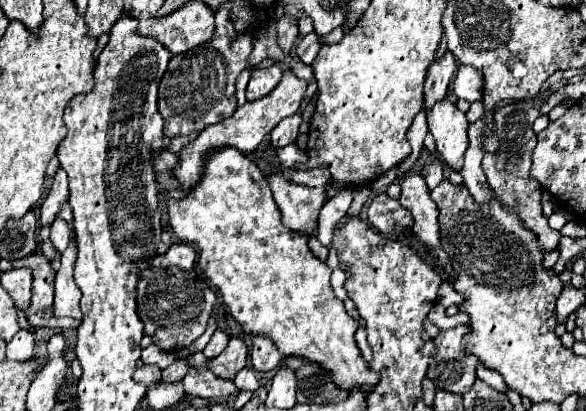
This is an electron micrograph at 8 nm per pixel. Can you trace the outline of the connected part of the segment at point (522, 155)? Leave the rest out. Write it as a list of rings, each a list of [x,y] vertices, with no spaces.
[[[545,91],[535,101],[523,101],[519,105],[509,105],[501,111],[495,111],[495,133],[499,137],[499,153],[485,153],[483,157],[483,171],[487,175],[487,181],[495,193],[495,197],[501,201],[503,207],[513,209],[519,215],[519,221],[537,237],[539,249],[543,253],[551,253],[559,249],[559,231],[553,231],[547,225],[547,219],[541,213],[541,201],[539,195],[529,195],[529,191],[541,191],[541,185],[535,179],[529,179],[529,167],[531,167],[531,153],[535,149],[537,137],[531,129],[533,121],[539,115],[541,105],[549,97],[549,91]]]

